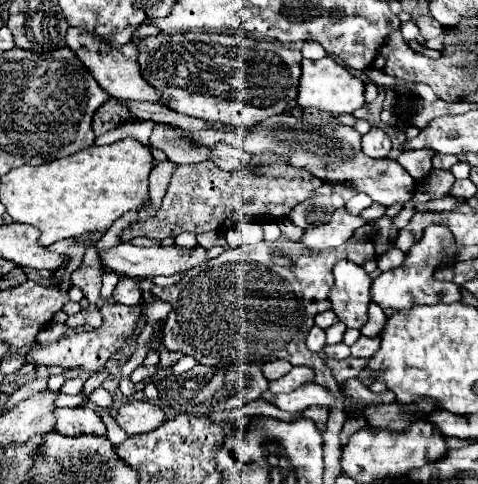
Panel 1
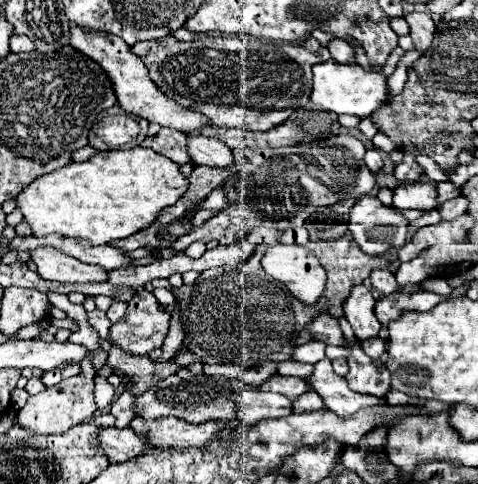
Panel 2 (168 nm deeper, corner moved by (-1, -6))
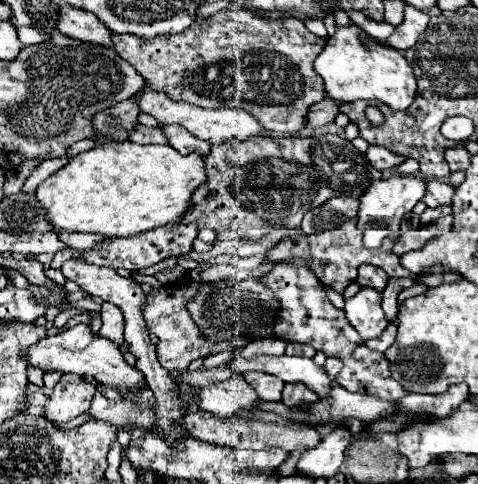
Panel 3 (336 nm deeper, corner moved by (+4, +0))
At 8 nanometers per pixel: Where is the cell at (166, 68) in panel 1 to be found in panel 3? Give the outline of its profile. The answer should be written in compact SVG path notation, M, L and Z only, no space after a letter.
M226 8L206 22L194 22L180 34L156 36L152 40L138 36L112 34L116 52L130 62L144 80L158 92L166 92L172 100L182 100L202 108L242 108L250 112L268 132L296 134L302 130L302 118L306 110L324 98L322 80L312 68L314 58L322 52L324 42L314 36L302 20L286 18L282 22L266 20L258 14L246 12L244 8Z

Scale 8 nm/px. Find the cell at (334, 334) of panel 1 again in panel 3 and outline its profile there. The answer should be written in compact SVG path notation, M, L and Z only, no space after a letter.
M260 356L254 360L234 358L230 368L234 368L240 376L250 370L270 372L284 382L304 382L306 388L316 392L320 398L326 398L332 390L332 378L326 374L322 366L316 366L310 358L290 358L290 356Z

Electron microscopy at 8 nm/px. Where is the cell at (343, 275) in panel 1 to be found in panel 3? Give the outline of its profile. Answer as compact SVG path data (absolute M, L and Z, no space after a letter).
M360 288L356 296L346 300L346 318L364 340L376 338L388 326L380 300L382 296L372 288Z

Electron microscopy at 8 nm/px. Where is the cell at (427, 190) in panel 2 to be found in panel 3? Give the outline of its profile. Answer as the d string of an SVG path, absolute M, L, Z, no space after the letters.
M428 180L426 182L426 196L422 198L422 202L428 208L436 208L436 206L442 206L442 204L450 204L452 194L454 194L454 188L448 182Z

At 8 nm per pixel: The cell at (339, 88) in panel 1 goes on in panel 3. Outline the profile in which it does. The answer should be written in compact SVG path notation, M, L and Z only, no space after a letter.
M358 26L340 28L334 36L328 38L324 50L314 60L316 74L324 80L326 96L336 102L354 102L354 100L380 100L392 110L406 110L416 94L416 78L406 58L386 44L364 46L358 38L362 30Z

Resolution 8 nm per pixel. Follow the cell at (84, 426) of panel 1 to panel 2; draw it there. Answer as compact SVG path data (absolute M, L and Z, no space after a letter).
M105 428L99 434L99 442L103 452L107 452L111 462L127 462L139 454L145 454L153 448L153 444L143 434L135 434L131 428L117 430Z

